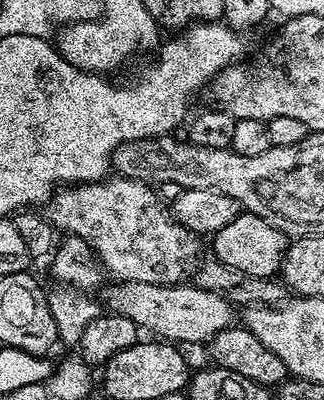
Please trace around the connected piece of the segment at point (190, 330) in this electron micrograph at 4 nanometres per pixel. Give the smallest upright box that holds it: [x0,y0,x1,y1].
[100,282,235,344]

